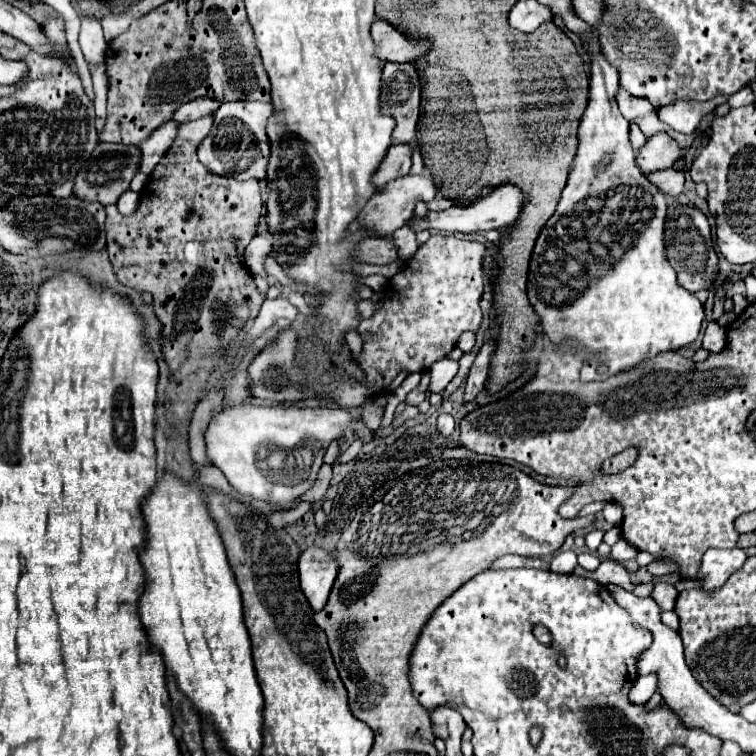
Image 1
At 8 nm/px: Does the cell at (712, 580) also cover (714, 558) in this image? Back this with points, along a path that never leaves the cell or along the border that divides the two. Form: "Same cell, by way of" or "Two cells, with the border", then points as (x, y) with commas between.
Same cell, by way of (715, 575), (707, 561)

